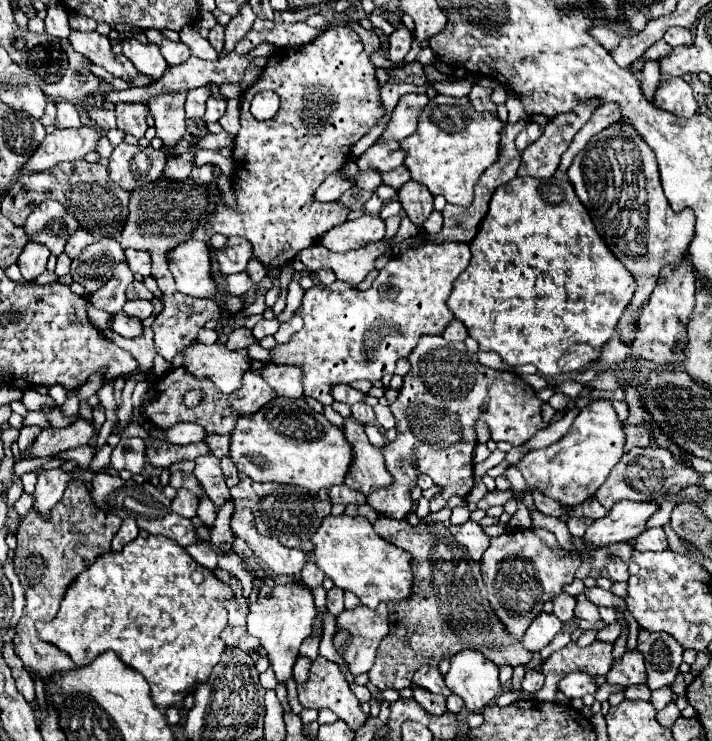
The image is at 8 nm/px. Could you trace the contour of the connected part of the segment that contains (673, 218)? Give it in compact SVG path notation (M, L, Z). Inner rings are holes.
M623 120L595 134L591 142L575 156L567 176L591 214L591 220L609 250L625 264L637 280L637 290L629 308L623 312L617 330L625 344L635 340L637 312L647 304L663 266L677 266L695 234L695 214L691 208L675 212L661 188L657 160L647 142Z

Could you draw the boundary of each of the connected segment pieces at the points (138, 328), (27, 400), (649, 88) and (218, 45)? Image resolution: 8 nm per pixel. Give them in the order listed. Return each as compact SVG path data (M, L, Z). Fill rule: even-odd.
M119 312L119 314L113 316L111 328L113 328L117 334L125 336L125 338L137 338L137 336L143 334L143 324L141 324L141 320L135 320L133 316L127 316L127 314L123 314L123 312Z
M31 388L31 390L23 390L23 398L21 398L21 402L23 402L27 408L31 408L31 410L39 410L43 404L53 406L53 398L51 398L51 396L41 396L35 388Z
M647 60L645 62L645 68L643 68L643 80L641 80L641 88L643 88L643 94L647 96L647 100L653 100L655 96L655 88L659 84L659 60Z
M217 24L209 30L209 42L217 52L223 50L223 26L221 24Z

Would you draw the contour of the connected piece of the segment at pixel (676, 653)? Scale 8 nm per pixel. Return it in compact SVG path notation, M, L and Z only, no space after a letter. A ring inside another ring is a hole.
M639 630L637 650L645 656L649 690L669 686L675 680L683 648L677 644L677 640L671 634Z

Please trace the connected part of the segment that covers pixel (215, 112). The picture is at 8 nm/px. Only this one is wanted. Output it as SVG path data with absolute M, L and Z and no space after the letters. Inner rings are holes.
M209 98L207 100L207 110L205 110L205 116L203 116L203 122L217 122L223 114L225 114L225 106L227 102L225 100L219 100L219 98Z

